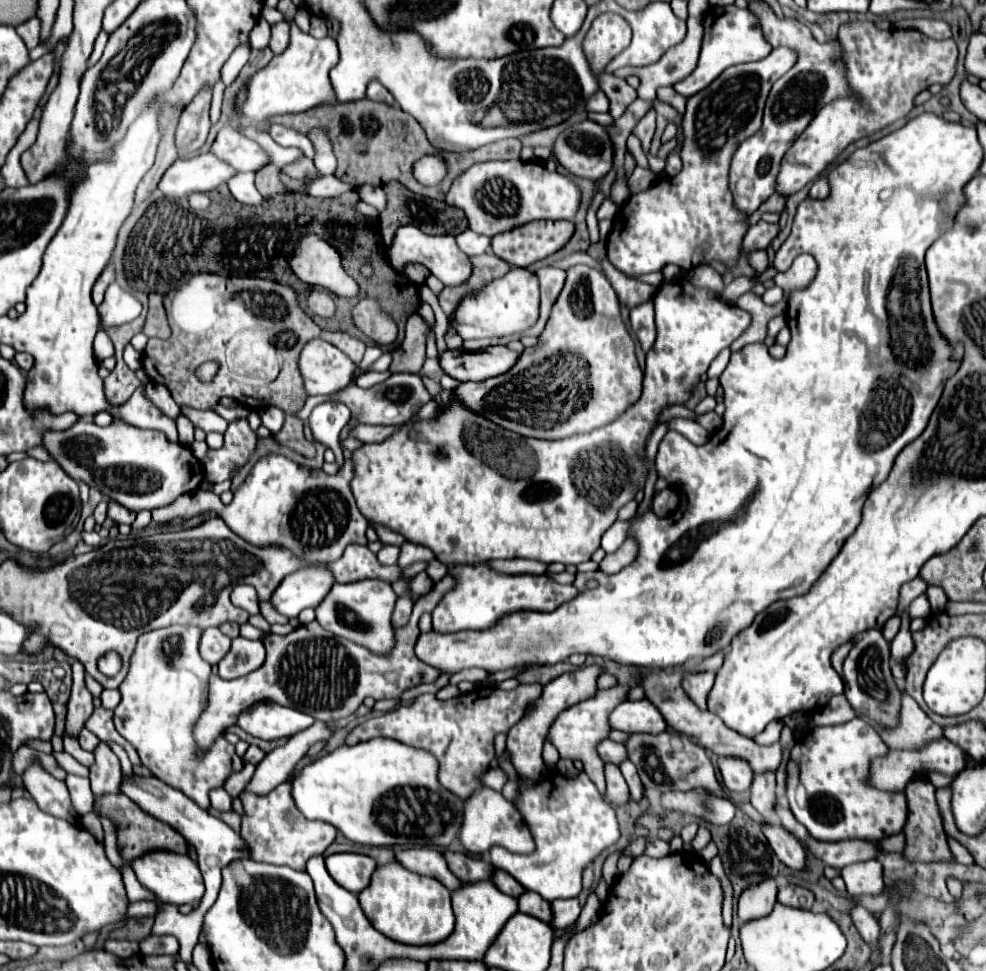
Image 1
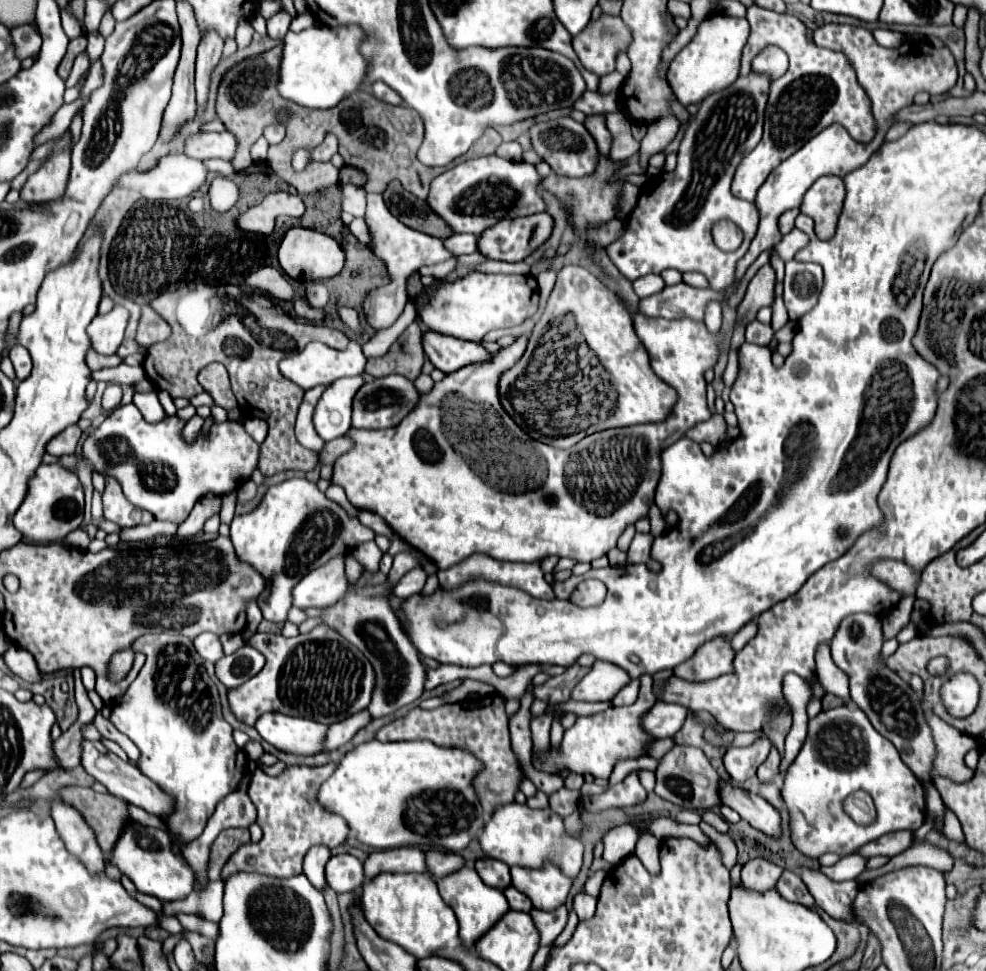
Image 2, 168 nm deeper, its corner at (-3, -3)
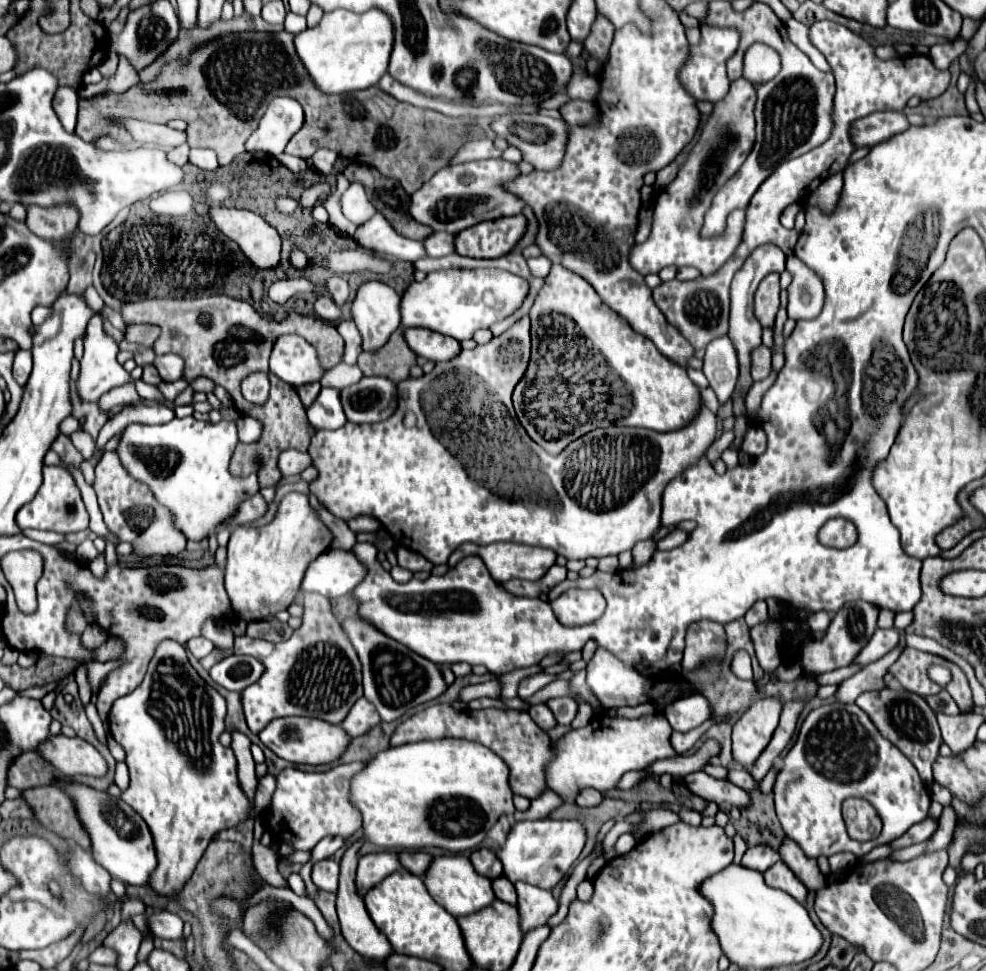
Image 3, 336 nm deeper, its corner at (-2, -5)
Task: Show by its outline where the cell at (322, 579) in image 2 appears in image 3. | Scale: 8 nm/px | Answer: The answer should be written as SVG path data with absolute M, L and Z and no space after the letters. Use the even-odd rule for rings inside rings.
M332 549L312 561L300 589L302 593L318 593L328 599L336 599L348 595L362 581L362 577L364 567L352 551Z

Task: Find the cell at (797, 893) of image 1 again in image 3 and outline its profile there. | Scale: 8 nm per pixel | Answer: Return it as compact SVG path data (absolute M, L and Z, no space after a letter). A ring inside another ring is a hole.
M778 861L776 865L772 865L772 869L768 869L768 873L764 873L766 885L774 887L774 889L782 889L788 895L792 895L798 903L806 903L808 899L808 889L796 879L796 875L788 869L788 865L784 865L784 861Z

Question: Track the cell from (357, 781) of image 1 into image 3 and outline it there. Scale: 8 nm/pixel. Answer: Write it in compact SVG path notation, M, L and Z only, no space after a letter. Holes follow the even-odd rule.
M436 739L406 743L376 753L350 779L348 801L362 815L362 831L366 841L384 849L422 849L440 847L450 853L476 849L488 829L502 813L514 813L512 791L508 789L508 767L496 753L480 743L464 739Z

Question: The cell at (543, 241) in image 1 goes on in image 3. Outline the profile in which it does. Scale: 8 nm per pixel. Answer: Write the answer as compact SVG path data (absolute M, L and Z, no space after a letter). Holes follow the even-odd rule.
M524 215L482 221L456 235L456 253L478 259L496 259L508 255L524 237L528 221Z

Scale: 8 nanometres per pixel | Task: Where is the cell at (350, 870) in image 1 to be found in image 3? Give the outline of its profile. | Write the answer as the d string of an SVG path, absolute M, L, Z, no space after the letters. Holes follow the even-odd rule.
M334 859L318 861L314 865L314 869L312 869L312 881L322 891L336 893L336 889L338 889L338 877L340 877L340 865Z

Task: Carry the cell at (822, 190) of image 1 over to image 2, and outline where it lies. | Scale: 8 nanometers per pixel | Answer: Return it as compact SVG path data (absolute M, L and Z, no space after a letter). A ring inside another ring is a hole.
M821 177L805 193L800 212L815 219L815 233L819 239L829 239L835 233L843 197L845 185L839 177Z

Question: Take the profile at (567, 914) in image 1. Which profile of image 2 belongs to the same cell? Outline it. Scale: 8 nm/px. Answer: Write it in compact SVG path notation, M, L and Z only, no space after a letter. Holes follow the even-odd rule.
M561 905L555 911L549 911L549 913L533 909L529 915L531 915L537 931L541 931L539 947L553 945L553 941L559 937L559 933L565 929L565 923L567 923L567 907L565 905Z

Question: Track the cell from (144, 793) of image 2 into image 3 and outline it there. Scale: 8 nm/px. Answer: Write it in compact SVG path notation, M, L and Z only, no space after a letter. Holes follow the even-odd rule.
M56 735L40 745L38 751L64 775L82 773L92 777L104 777L108 773L108 763L100 755L100 751L80 737L70 739L66 735Z

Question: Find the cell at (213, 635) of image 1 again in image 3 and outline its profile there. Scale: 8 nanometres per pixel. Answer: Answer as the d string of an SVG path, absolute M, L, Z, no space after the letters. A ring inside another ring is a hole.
M204 637L192 639L192 641L188 641L186 645L188 645L188 651L190 651L194 657L198 657L198 659L206 657L206 655L214 649L214 643L212 643L212 641L208 641L208 639L204 639Z

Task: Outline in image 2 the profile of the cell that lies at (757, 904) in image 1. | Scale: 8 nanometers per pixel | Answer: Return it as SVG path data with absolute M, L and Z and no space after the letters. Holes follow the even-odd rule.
M753 859L753 863L745 863L741 869L741 883L755 891L773 889L783 869L767 859Z

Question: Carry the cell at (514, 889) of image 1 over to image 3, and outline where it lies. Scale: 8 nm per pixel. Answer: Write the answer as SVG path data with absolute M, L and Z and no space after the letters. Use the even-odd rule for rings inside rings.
M476 849L476 851L470 855L470 861L472 861L474 869L476 869L480 875L488 877L488 879L498 879L498 877L504 875L498 857L496 857L492 851L488 851L488 849Z

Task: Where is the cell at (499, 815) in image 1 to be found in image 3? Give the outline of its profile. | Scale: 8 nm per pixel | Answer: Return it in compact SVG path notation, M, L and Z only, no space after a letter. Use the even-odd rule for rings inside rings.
M538 819L538 821L512 821L504 845L498 847L496 857L504 865L504 875L514 881L526 881L536 887L552 889L578 859L586 841L586 831L580 821Z

